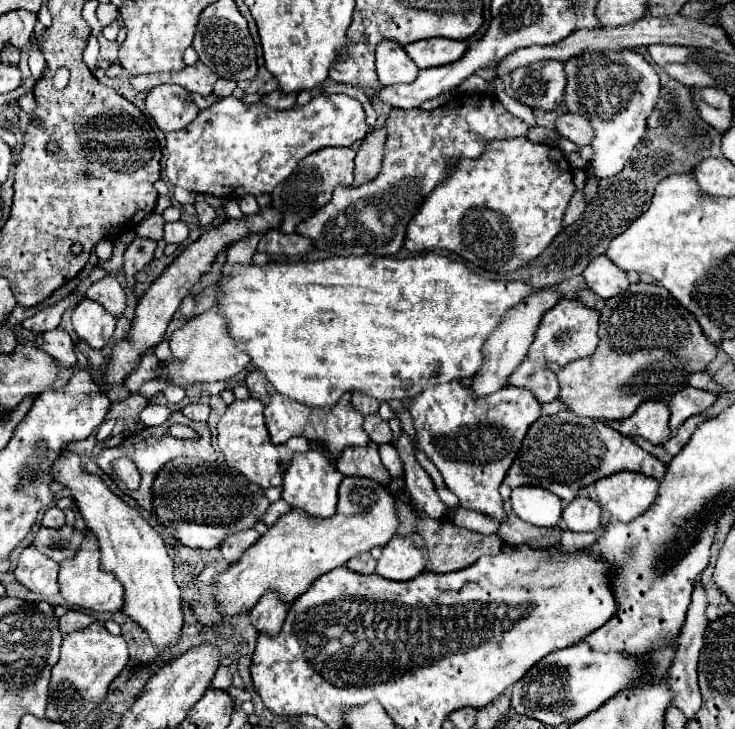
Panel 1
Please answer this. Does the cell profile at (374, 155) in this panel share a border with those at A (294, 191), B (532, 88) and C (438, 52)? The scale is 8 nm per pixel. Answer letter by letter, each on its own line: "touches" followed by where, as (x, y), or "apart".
A: touches (354, 168)
B: apart
C: apart

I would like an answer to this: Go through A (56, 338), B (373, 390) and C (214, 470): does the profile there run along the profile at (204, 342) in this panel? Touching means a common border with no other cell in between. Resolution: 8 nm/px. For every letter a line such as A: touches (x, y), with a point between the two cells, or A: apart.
A: apart
B: touches (232, 336)
C: apart

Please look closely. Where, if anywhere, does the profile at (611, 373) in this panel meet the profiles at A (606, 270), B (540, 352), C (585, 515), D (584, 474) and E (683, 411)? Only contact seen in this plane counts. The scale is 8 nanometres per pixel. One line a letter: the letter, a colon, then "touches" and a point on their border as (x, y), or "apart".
A: touches (616, 294)
B: touches (575, 359)
C: apart
D: touches (583, 415)
E: touches (677, 392)

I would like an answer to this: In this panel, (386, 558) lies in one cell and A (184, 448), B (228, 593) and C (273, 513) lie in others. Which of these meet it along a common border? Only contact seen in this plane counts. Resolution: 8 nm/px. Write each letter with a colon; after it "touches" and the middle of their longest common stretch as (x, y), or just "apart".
A: apart
B: touches (388, 540)
C: apart

